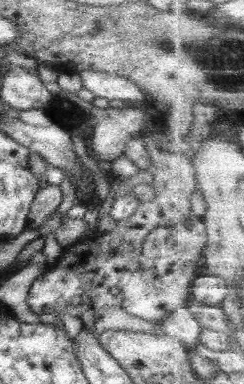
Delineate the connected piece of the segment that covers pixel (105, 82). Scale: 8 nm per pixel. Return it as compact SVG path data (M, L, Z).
M94 70L79 71L82 87L88 89L95 99L118 105L122 101L150 101L139 87L118 74L102 73Z

